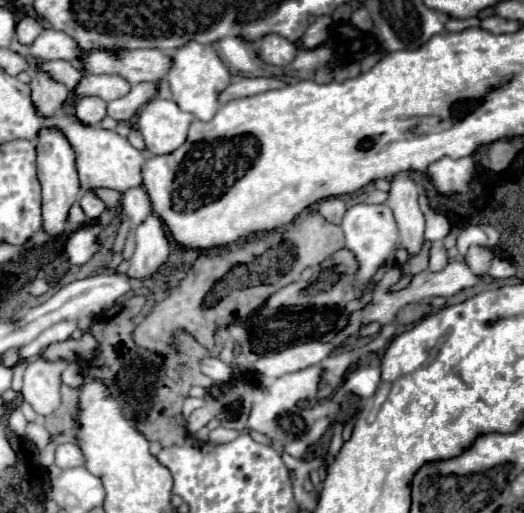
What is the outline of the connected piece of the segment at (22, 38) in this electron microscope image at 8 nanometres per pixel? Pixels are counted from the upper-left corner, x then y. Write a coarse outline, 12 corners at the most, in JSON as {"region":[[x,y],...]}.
{"region":[[32,16],[16,24],[20,44],[32,44],[42,28]]}

